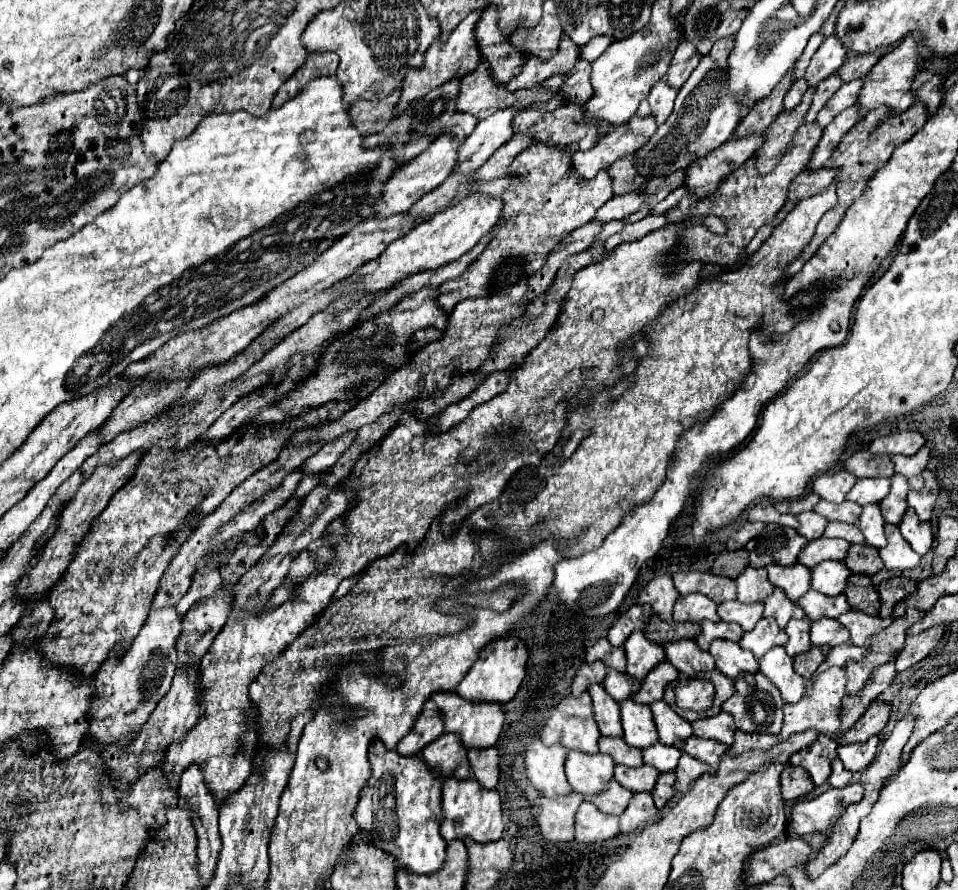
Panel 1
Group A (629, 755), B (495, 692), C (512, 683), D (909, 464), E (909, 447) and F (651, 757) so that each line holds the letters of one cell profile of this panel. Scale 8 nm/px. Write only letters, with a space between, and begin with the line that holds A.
A
B C
D
E
F

